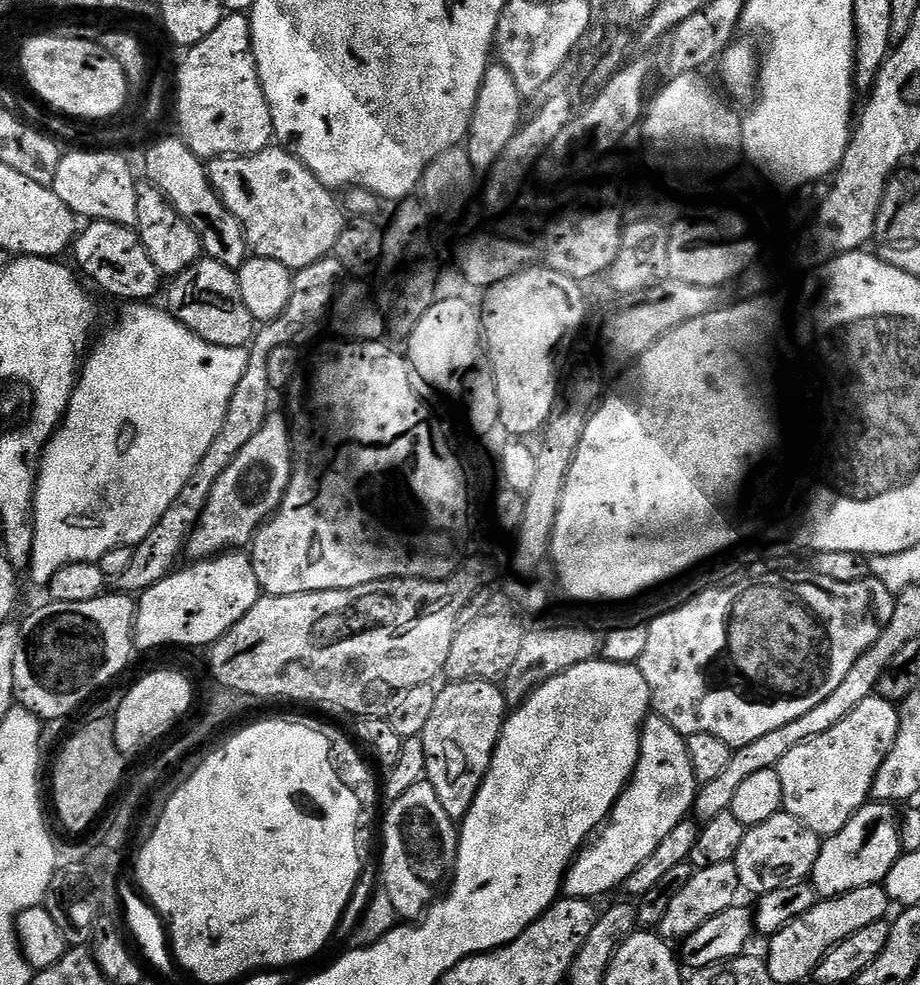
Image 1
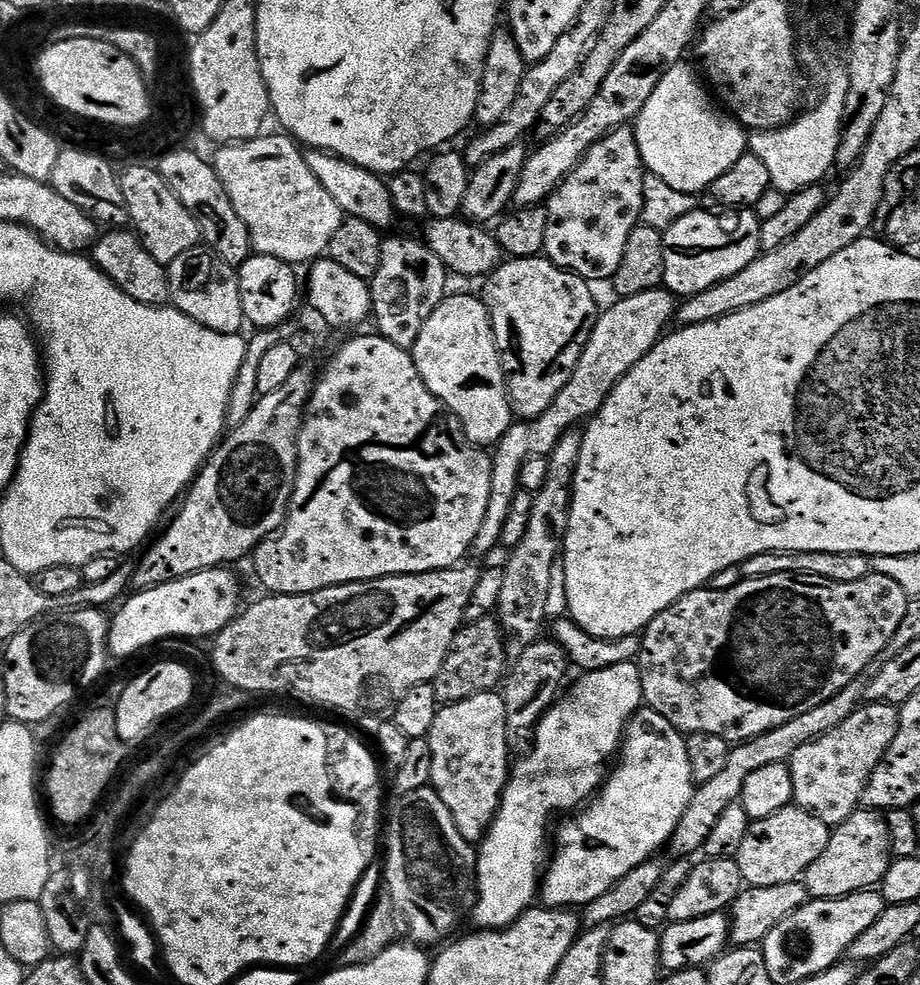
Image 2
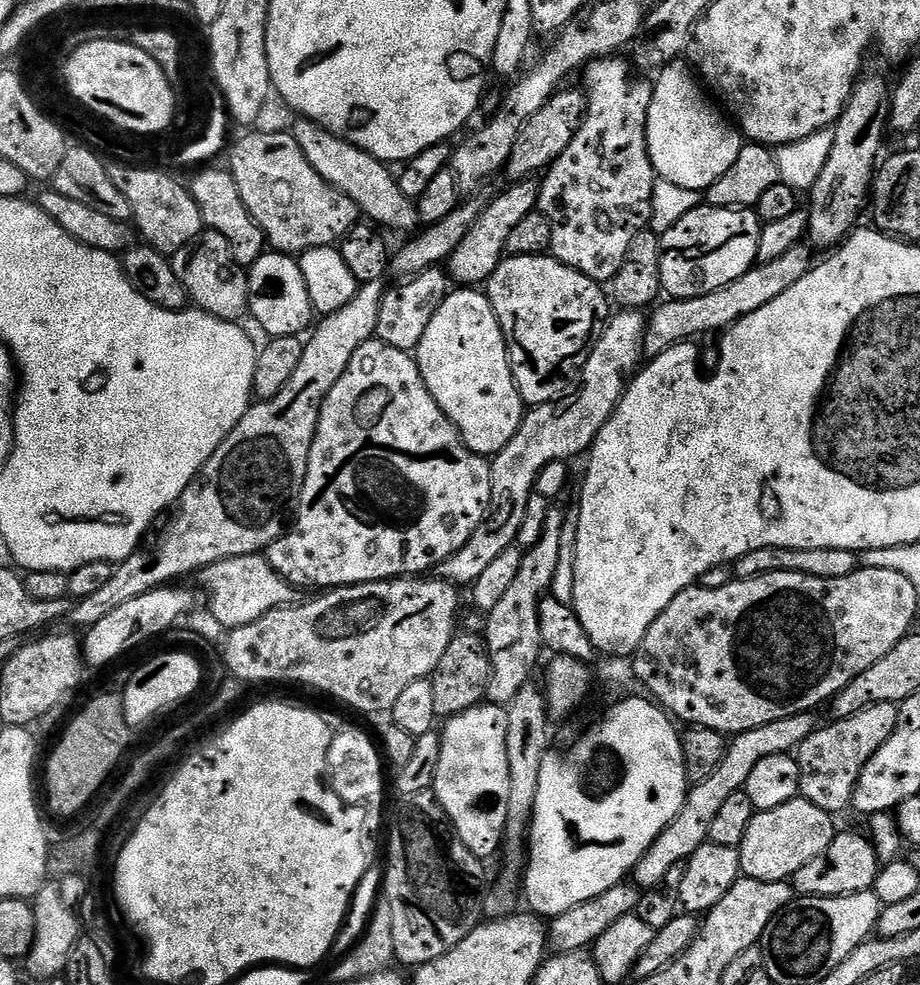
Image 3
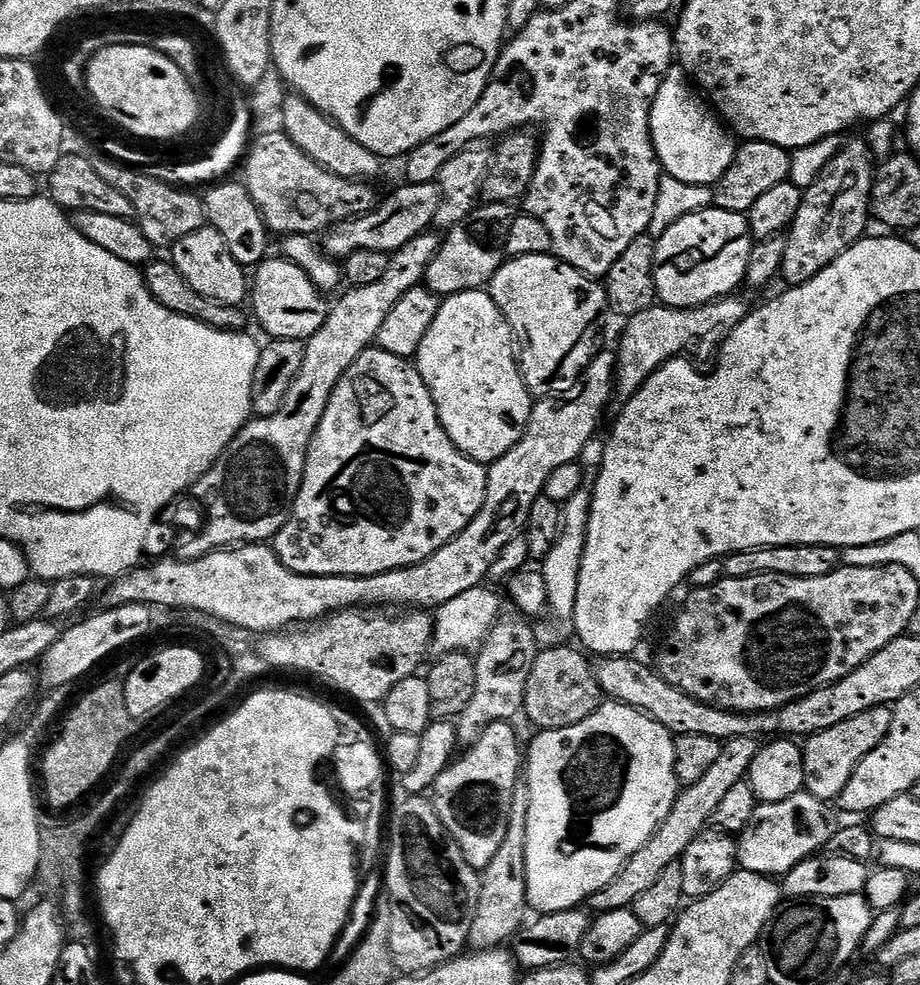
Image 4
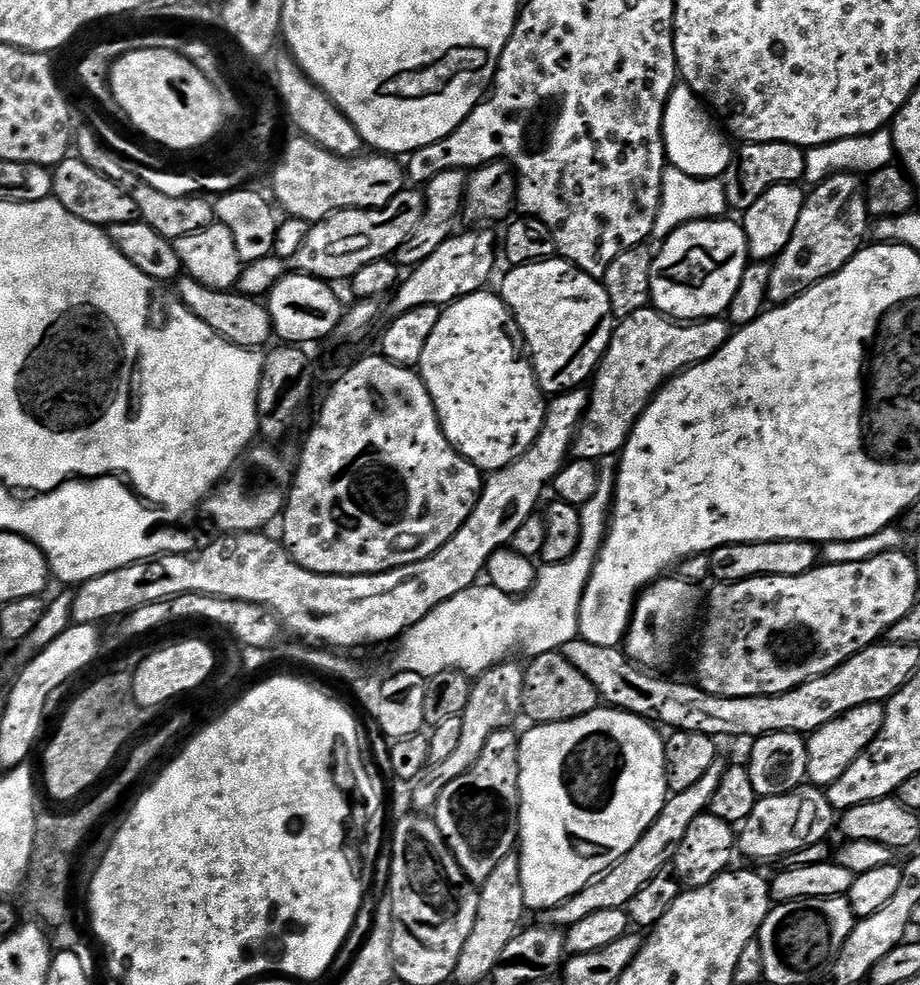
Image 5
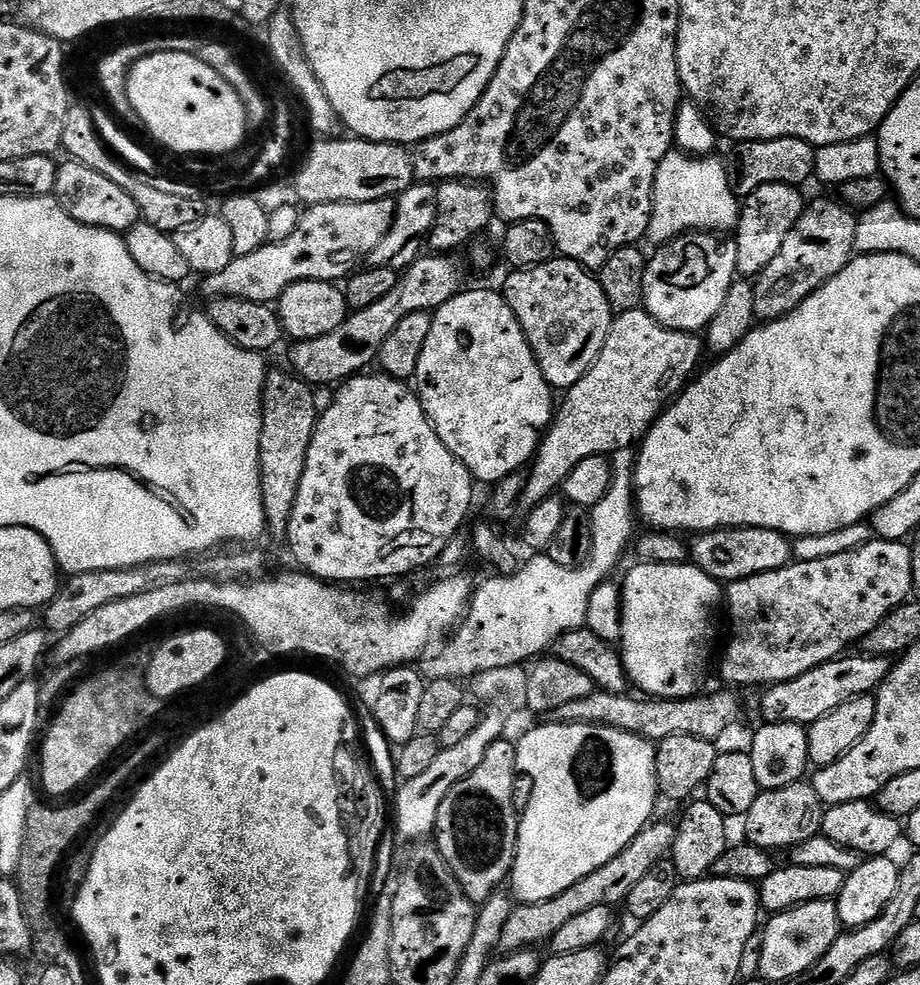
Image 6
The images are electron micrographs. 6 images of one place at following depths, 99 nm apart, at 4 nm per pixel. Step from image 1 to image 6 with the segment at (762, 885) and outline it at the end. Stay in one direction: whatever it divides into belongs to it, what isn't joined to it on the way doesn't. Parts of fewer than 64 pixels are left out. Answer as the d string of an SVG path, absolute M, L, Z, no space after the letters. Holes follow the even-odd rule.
M797 782L781 788L769 788L761 791L758 798L754 798L754 806L750 806L748 813L742 817L743 839L754 846L769 850L797 848L802 842L818 835L824 810L825 805L820 803L811 783Z

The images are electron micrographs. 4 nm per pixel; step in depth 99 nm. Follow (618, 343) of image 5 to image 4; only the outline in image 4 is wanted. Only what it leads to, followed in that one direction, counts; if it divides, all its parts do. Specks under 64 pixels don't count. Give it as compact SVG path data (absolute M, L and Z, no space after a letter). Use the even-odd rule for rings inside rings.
M733 294L697 308L654 306L650 310L642 310L642 314L627 317L625 324L628 325L620 336L618 347L615 395L620 398L633 396L665 362L687 353L684 351L699 340L704 344L719 345L748 317L749 311L750 305L740 294Z

